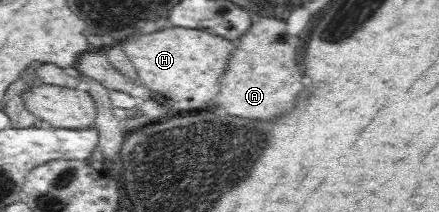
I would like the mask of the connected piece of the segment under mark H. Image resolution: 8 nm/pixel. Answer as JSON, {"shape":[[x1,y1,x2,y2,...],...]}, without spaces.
{"shape":[[172,27,142,35,136,41,128,43,124,51,136,67,140,81,158,95,158,101,172,101,172,107,186,105,186,109,190,109,202,107,218,93,218,79,228,69,228,59,234,49,236,45,224,37,208,35,206,31,184,31]]}

